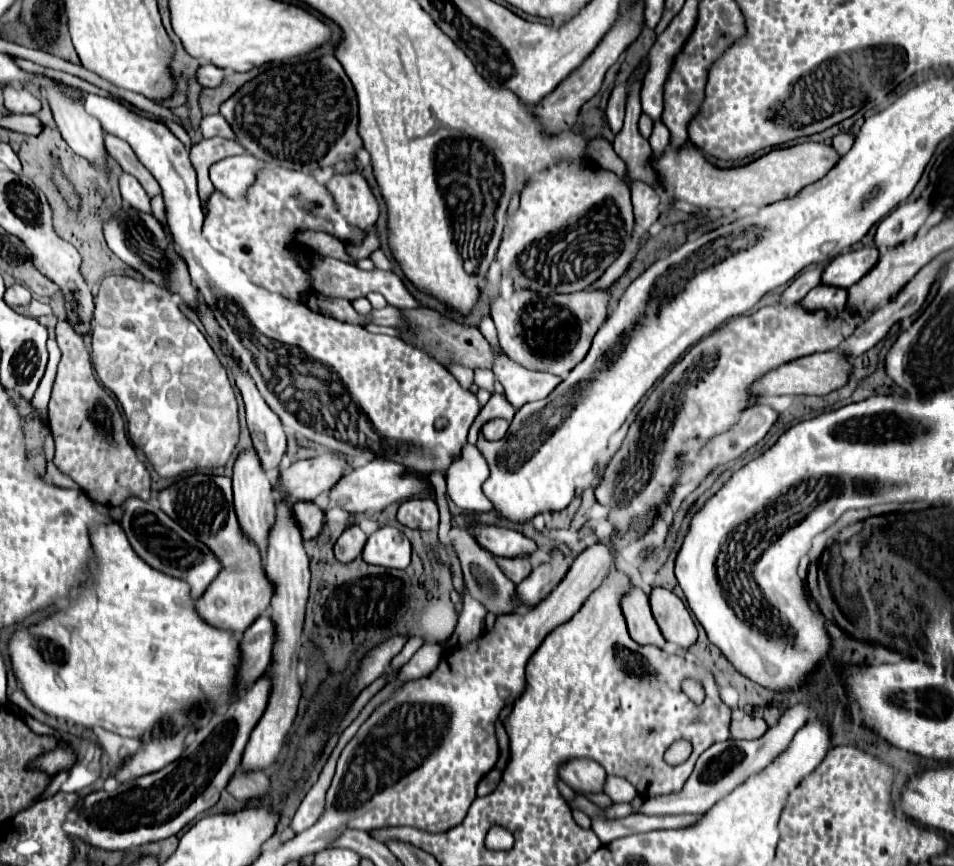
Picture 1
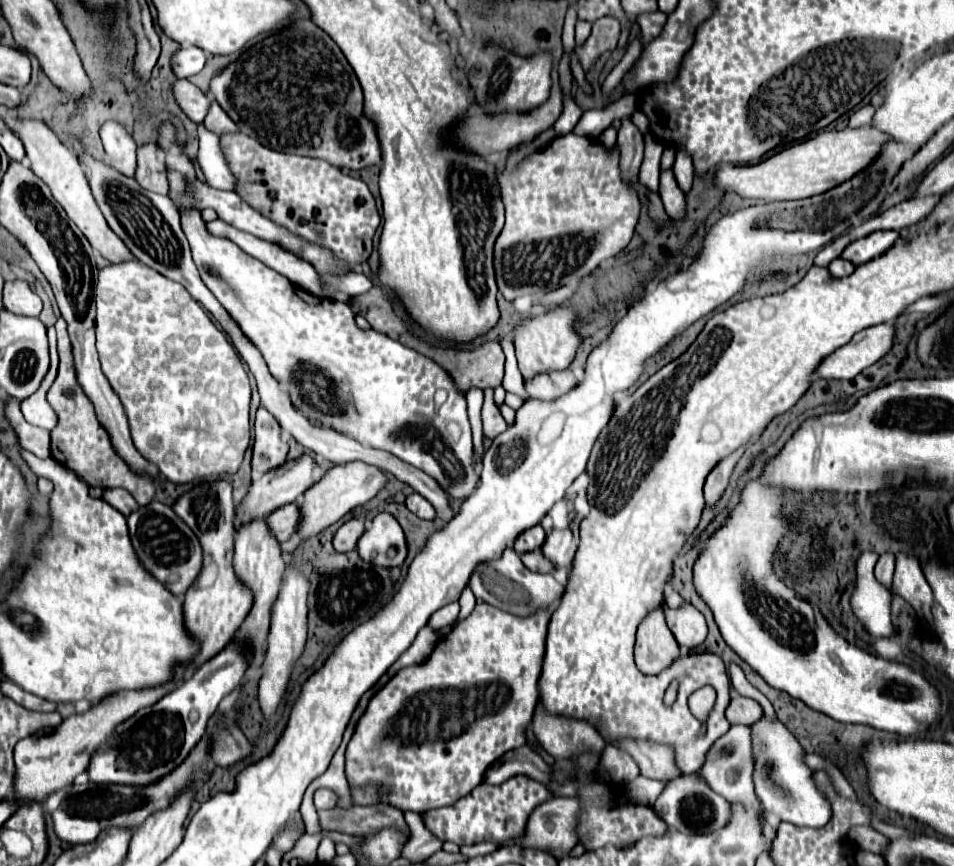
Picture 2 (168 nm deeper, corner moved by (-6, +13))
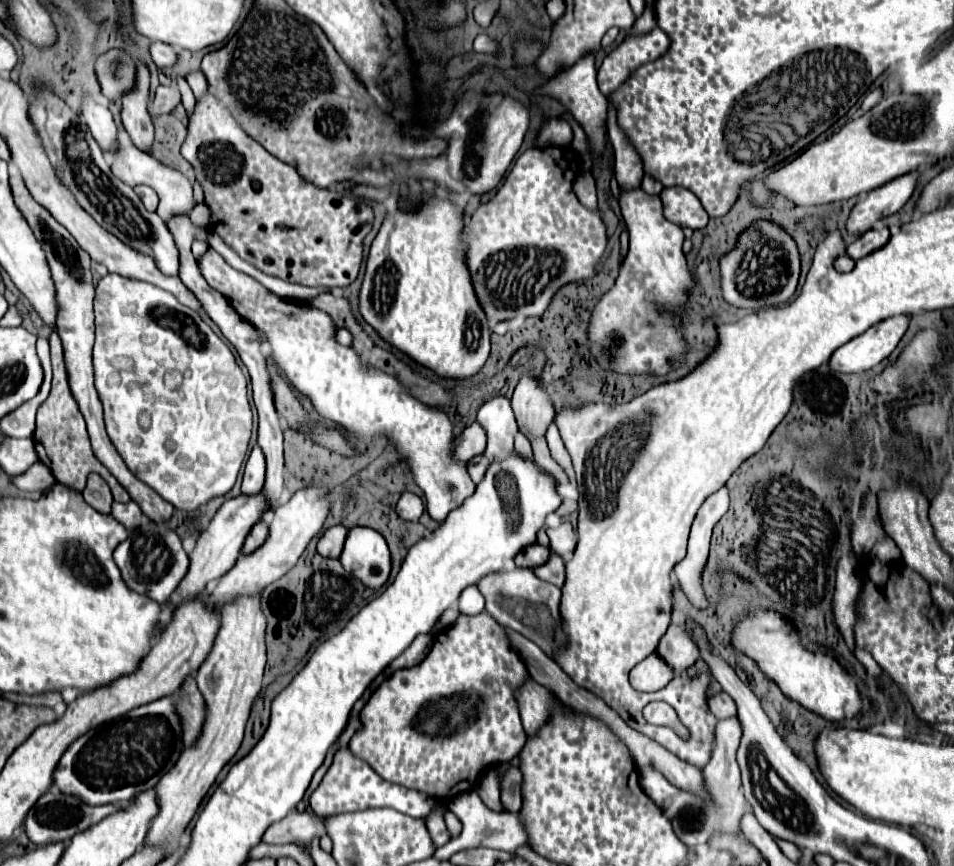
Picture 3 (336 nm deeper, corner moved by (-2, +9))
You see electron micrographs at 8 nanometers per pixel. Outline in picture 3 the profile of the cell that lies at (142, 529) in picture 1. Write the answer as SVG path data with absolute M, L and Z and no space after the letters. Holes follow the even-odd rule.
M147 519L141 527L131 531L123 543L117 545L113 559L121 571L125 585L135 593L151 597L159 605L165 605L169 601L169 597L175 593L179 581L183 579L189 567L189 557L183 551L179 537L169 529L163 531L161 523L153 523Z

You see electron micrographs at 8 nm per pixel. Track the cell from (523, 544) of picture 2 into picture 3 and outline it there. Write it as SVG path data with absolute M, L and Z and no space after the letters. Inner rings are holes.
M533 543L531 547L523 549L517 557L515 557L515 563L517 567L527 567L527 569L535 569L543 563L547 563L549 559L549 551L545 547L541 547L539 543Z

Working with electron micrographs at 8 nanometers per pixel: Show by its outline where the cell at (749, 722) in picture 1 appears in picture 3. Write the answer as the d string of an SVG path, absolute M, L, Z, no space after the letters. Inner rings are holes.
M715 693L707 699L707 705L709 705L709 711L717 717L717 719L727 719L727 717L735 717L737 711L735 711L735 701L725 693Z

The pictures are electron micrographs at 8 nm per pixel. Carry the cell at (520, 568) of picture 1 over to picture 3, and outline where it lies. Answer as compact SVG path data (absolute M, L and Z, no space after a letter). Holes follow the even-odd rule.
M551 555L549 561L543 567L535 567L533 573L539 579L543 579L547 583L553 583L557 587L563 587L563 583L565 583L565 565L563 565L559 555Z

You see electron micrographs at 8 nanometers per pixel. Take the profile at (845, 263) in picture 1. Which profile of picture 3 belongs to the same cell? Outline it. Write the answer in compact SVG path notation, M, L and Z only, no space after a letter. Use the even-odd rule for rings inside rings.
M877 227L877 229L869 229L867 233L863 233L857 241L853 241L847 247L847 255L851 259L863 259L865 255L881 249L885 243L889 241L889 229L887 227Z

